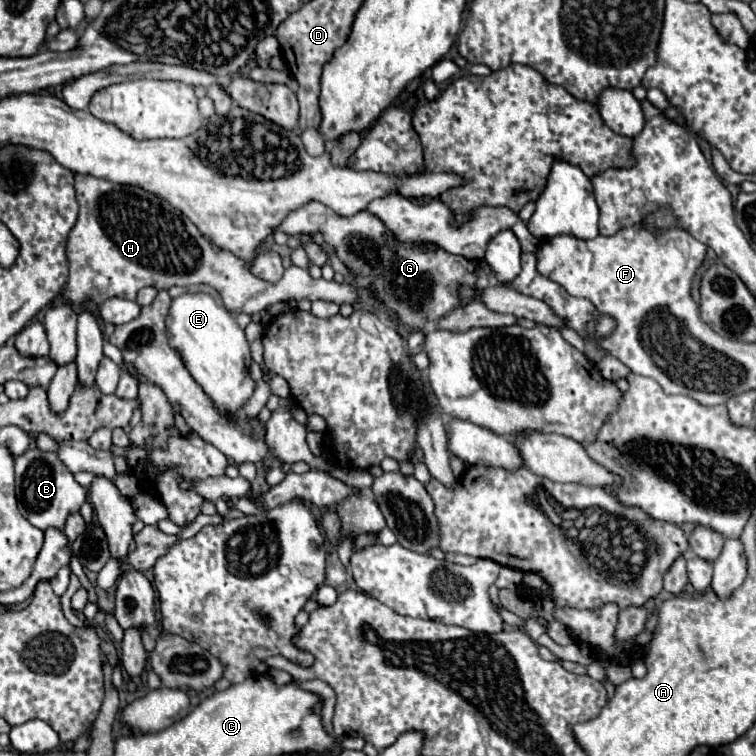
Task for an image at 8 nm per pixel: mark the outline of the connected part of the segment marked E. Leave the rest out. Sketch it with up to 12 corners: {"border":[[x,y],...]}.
{"border":[[206,292],[172,300],[170,346],[220,412],[256,386],[234,314]]}

